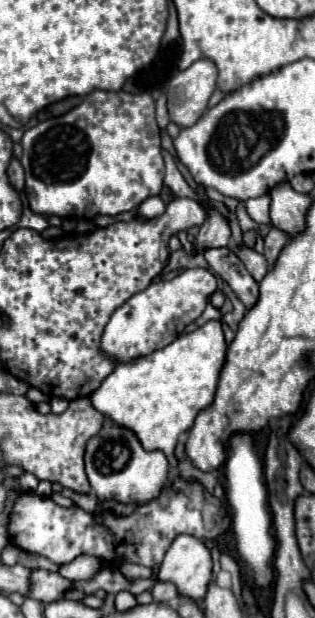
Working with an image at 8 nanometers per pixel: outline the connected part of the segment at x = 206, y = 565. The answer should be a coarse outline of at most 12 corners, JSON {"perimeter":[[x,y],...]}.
{"perimeter":[[176,536],[158,580],[200,602],[212,580],[210,550]]}

